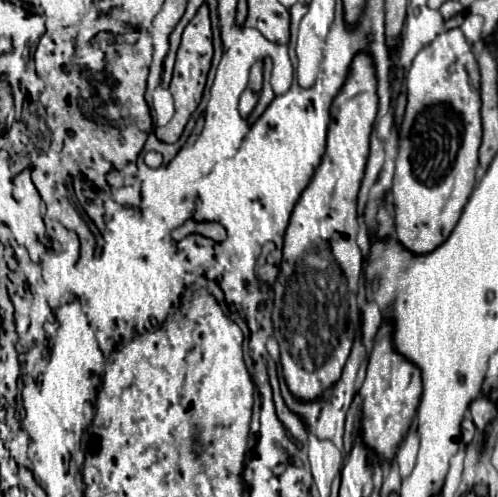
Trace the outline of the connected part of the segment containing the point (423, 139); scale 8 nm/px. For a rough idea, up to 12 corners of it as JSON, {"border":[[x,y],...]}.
{"border":[[460,28],[412,60],[396,238],[448,240],[474,188],[478,66]]}

